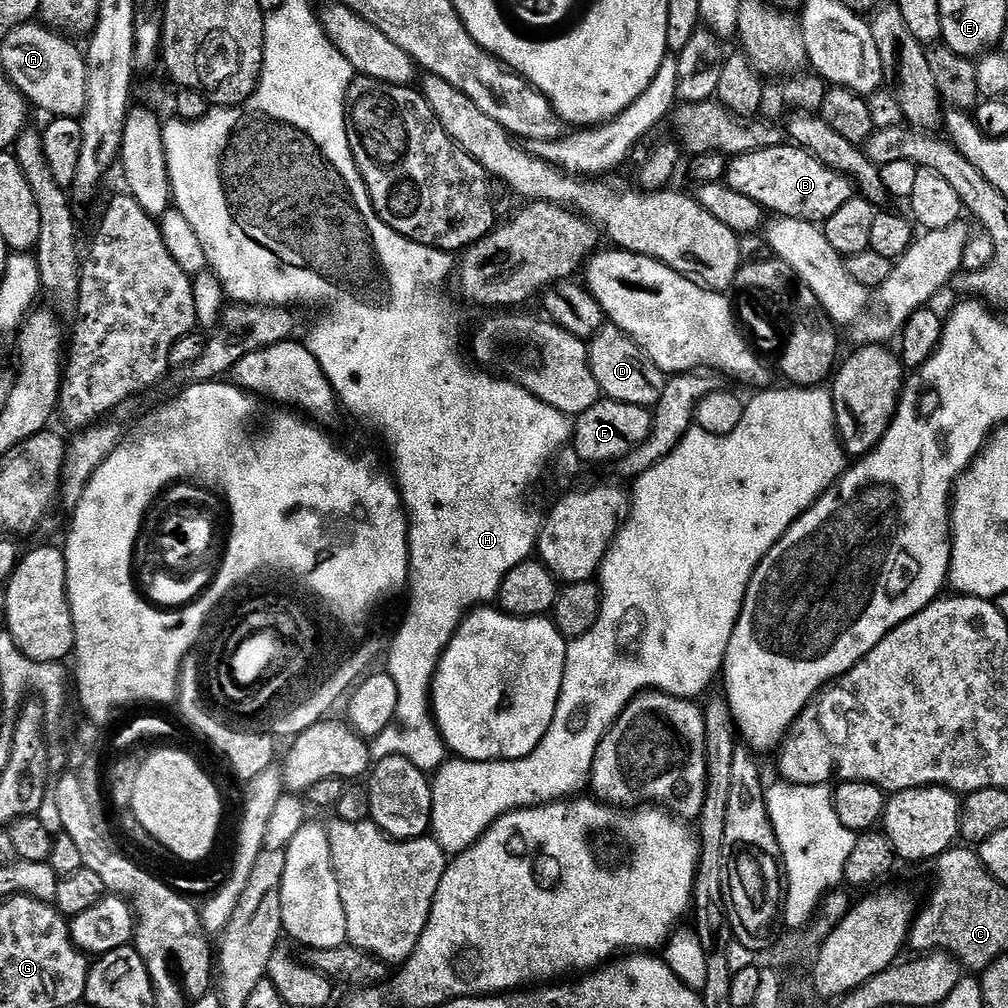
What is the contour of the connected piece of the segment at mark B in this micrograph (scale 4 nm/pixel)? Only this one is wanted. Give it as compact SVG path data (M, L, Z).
M777 144L774 152L774 202L788 202L786 214L804 214L804 220L820 226L854 196L849 177L826 167L799 145Z

